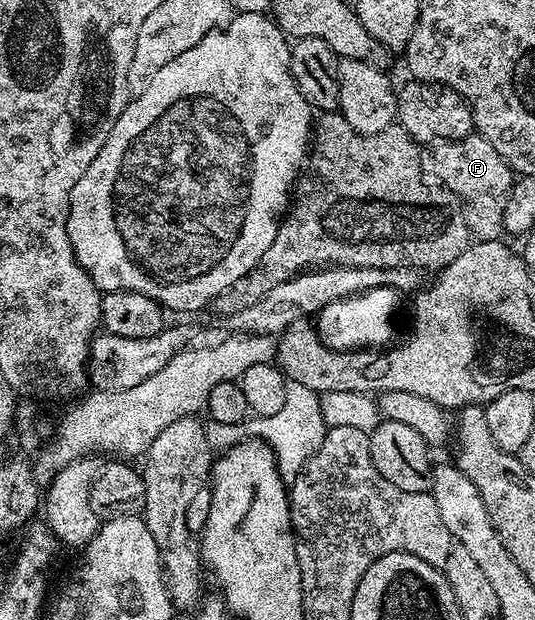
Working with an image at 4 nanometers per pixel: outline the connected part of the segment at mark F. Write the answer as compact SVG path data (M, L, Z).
M475 132L455 142L431 142L422 150L422 169L462 201L466 223L475 239L494 240L503 233L506 198L516 175L488 140Z

